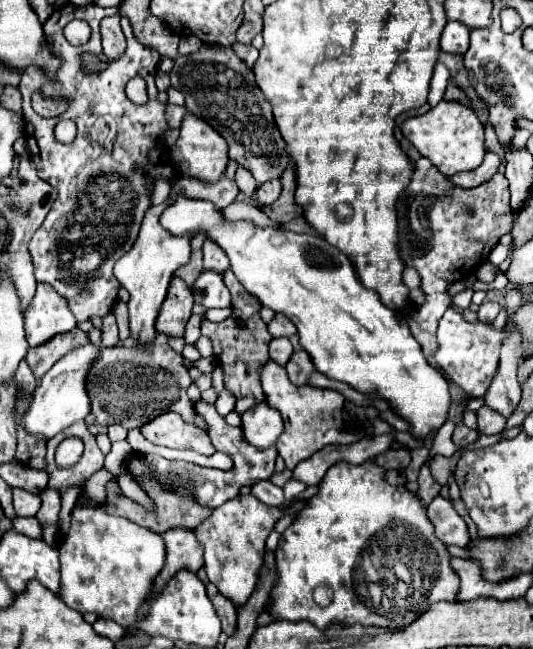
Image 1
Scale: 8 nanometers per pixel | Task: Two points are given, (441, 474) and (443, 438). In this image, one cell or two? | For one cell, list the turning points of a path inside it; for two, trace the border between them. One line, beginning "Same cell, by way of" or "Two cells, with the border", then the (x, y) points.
Two cells, with the border (428, 462), (430, 462), (436, 455), (442, 455), (448, 458), (452, 457), (460, 448)

